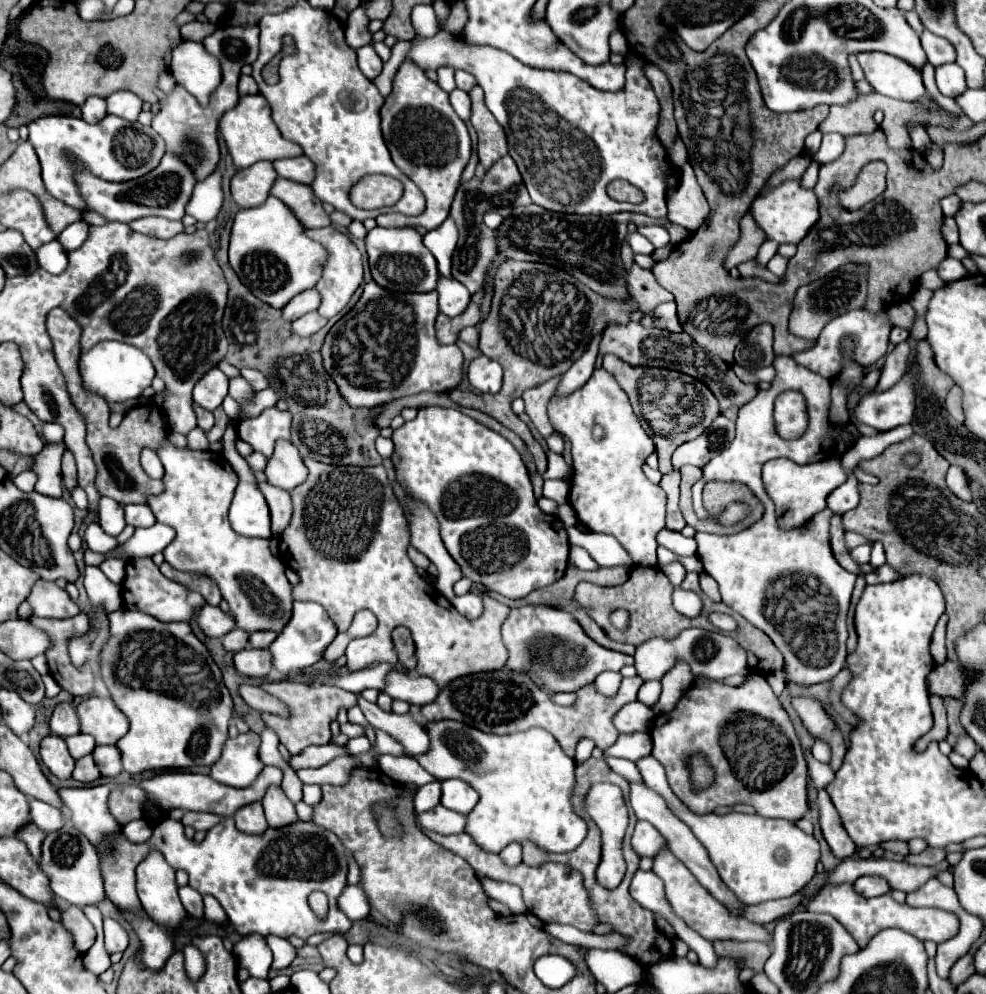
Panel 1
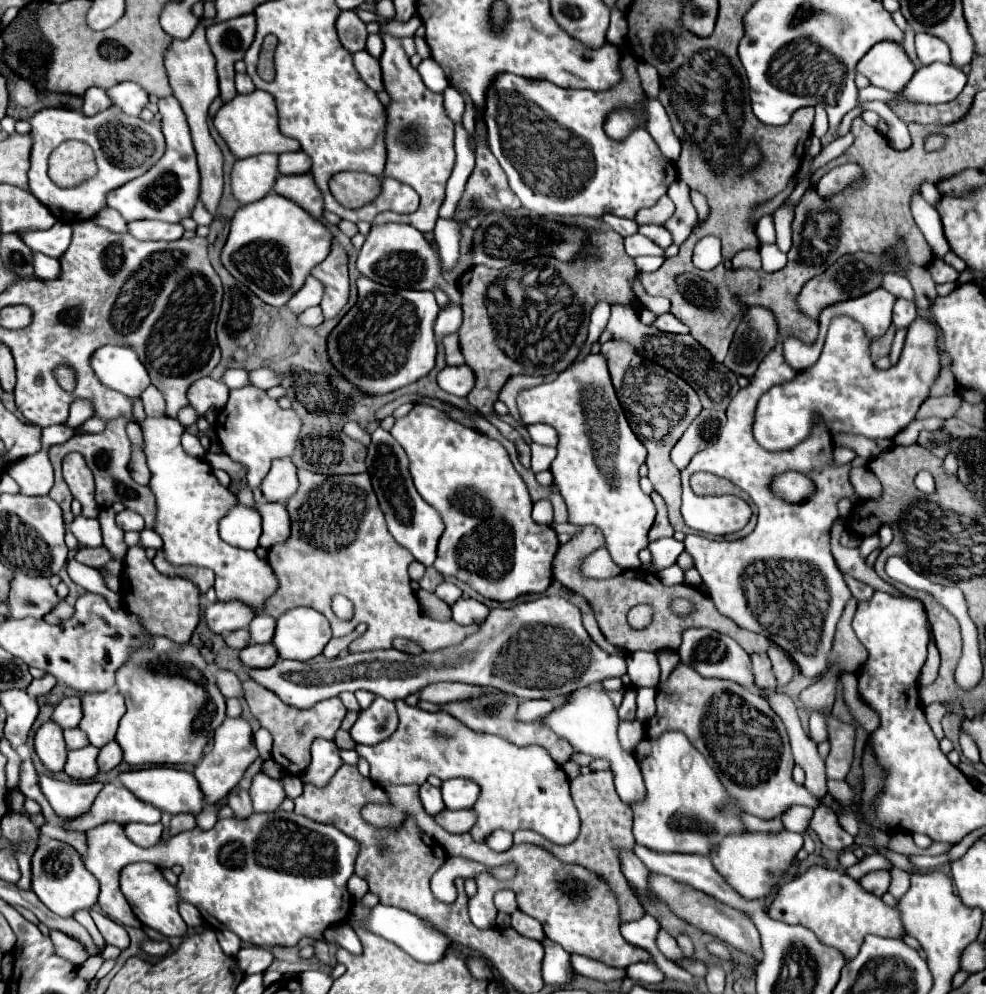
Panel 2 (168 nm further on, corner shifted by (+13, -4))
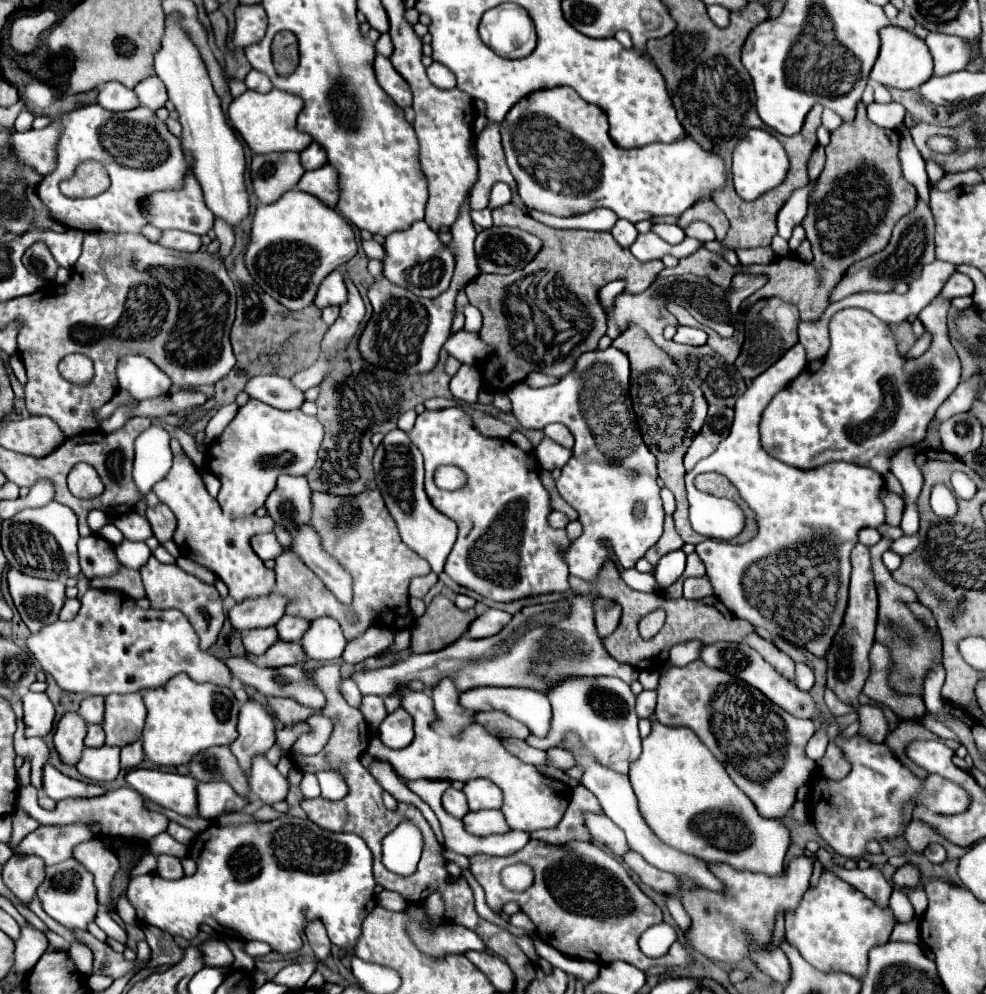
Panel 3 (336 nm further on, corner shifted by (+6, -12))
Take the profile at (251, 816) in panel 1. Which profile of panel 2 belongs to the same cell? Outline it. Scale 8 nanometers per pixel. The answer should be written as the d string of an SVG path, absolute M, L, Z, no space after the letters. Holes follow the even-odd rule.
M237 788L231 790L227 806L233 810L233 818L237 818L237 820L245 820L253 814L251 798L249 798L249 792L245 792L245 790L237 790Z

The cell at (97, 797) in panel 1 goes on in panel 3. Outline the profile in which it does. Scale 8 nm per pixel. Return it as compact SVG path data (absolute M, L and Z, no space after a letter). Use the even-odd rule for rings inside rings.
M52 764L44 766L44 776L42 776L42 790L46 796L50 796L52 800L64 800L70 796L84 796L84 798L92 798L92 796L100 796L106 790L100 784L92 784L92 782L82 782L82 780L74 780L66 774L62 774L60 770L56 770Z

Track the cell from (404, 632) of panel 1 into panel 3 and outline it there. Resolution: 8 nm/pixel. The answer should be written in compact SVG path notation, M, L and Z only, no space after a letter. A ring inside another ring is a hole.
M436 596L426 614L414 620L414 626L410 628L410 648L416 654L442 650L466 634L476 616L474 610L460 610L446 596Z

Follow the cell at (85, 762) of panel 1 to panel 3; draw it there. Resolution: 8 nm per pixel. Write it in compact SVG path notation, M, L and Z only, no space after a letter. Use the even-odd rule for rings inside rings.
M108 744L100 748L84 748L78 770L94 782L114 780L120 772L120 748Z

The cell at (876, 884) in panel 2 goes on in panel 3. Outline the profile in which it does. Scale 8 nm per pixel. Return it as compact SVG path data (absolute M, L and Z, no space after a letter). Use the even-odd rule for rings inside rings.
M904 864L902 868L896 870L894 874L894 884L898 888L914 888L920 880L920 868L916 864Z

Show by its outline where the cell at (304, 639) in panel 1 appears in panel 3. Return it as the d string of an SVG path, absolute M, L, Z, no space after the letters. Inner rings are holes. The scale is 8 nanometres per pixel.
M316 618L312 620L312 628L300 640L308 658L314 660L336 660L342 656L346 638L342 628L332 618Z

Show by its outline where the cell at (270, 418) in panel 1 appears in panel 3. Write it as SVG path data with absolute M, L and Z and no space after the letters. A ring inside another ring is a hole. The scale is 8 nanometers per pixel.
M260 400L244 404L228 428L208 446L206 466L220 480L218 502L226 516L254 514L276 486L280 474L306 476L316 460L324 438L322 424L302 410L278 410Z

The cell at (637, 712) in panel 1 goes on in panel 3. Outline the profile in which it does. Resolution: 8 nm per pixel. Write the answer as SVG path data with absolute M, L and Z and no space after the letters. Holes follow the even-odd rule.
M644 690L636 698L636 712L638 718L650 718L656 708L656 690Z

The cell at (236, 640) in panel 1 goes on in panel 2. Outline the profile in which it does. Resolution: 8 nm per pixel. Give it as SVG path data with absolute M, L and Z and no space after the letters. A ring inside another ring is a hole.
M235 630L235 632L229 632L227 636L223 636L225 644L229 648L235 648L235 650L241 650L249 644L249 632L247 630Z

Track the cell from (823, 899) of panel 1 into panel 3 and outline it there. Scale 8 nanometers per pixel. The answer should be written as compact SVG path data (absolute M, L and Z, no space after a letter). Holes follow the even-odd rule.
M824 870L816 888L810 888L800 906L786 916L786 940L818 970L844 972L862 978L868 970L868 952L890 940L896 920L890 908L878 908L866 894Z

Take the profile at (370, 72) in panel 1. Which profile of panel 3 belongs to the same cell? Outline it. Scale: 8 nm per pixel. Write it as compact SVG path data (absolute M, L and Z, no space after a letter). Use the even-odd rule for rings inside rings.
M378 54L374 60L374 72L378 78L378 84L384 88L384 92L400 106L406 108L412 104L412 92L408 88L408 82L394 70L390 58Z

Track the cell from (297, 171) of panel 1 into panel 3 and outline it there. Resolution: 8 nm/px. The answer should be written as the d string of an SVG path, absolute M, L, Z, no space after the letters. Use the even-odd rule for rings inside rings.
M312 142L312 144L300 154L300 158L302 158L302 166L304 166L306 170L316 170L316 168L320 168L320 166L324 166L324 164L328 162L328 156L326 156L324 148L320 148L320 144L316 144L316 142Z

